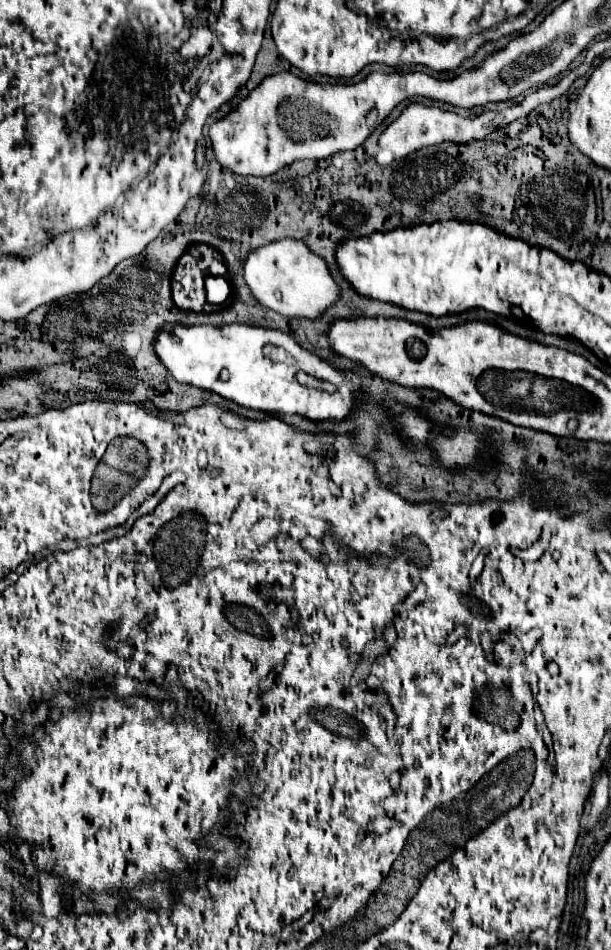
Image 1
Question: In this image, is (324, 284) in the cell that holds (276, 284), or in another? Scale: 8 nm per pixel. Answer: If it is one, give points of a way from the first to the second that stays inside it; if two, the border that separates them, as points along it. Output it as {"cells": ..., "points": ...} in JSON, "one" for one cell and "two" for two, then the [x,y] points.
{"cells":"one","points":[[298,274]]}

